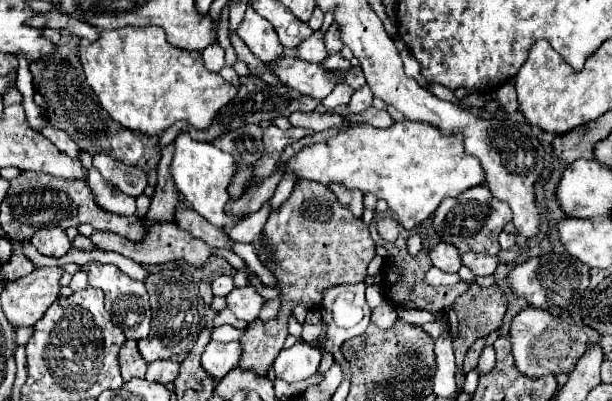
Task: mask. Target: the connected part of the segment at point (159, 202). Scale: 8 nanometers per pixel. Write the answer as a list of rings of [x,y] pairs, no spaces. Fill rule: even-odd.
[[[169,143],[161,151],[163,157],[161,157],[159,167],[157,167],[159,183],[157,183],[155,195],[151,199],[147,219],[143,221],[145,227],[151,227],[157,221],[173,221],[173,217],[175,217],[175,209],[177,209],[177,203],[179,203],[179,191],[177,191],[173,175],[169,171],[171,161],[173,161],[173,151],[175,151],[175,143]]]

